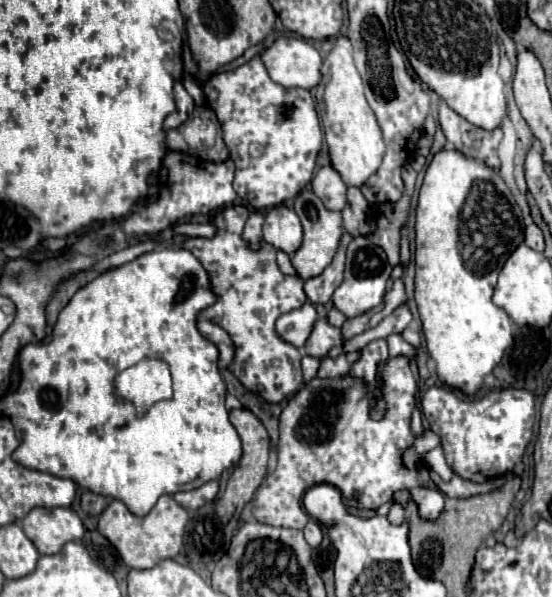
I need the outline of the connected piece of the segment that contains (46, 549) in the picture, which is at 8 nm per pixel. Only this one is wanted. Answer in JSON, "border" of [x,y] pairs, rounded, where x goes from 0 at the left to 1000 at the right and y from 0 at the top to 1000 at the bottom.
{"border":[[[60,851],[38,871],[38,884],[71,928],[103,928],[114,911],[154,894],[147,868],[129,851]]]}

